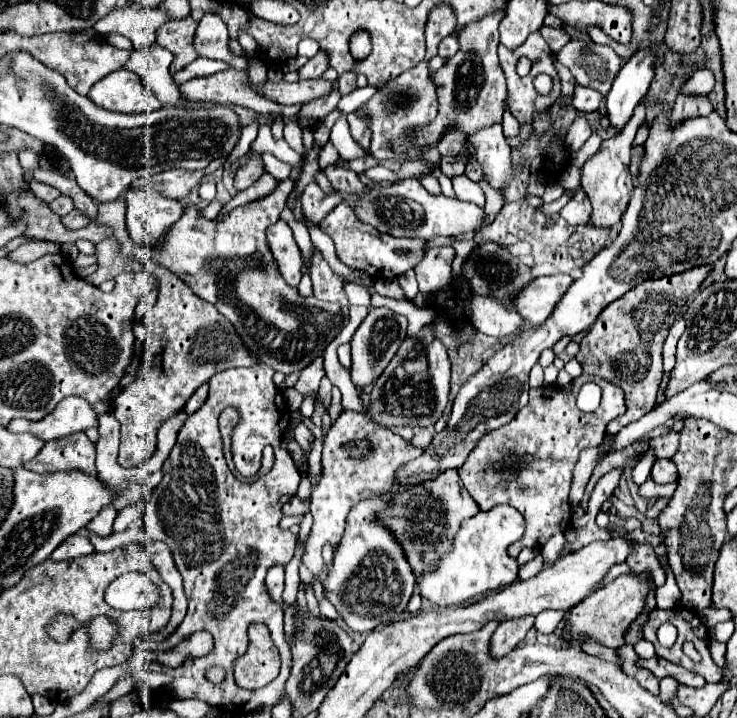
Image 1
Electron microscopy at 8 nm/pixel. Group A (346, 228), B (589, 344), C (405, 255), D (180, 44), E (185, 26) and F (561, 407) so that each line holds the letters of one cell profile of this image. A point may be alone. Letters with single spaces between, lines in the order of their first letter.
A C
B
D E
F

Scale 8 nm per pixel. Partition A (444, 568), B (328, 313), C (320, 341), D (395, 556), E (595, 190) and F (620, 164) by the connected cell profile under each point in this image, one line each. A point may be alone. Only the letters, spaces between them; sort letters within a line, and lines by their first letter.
A
B C
D
E F

